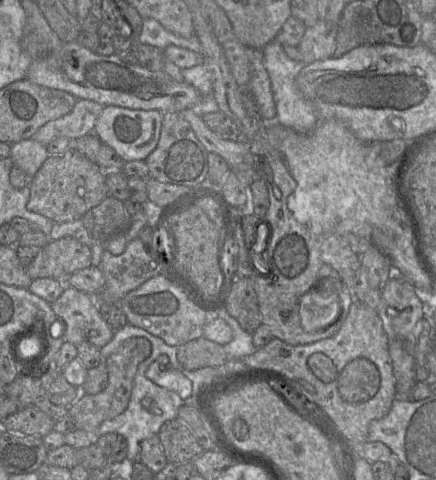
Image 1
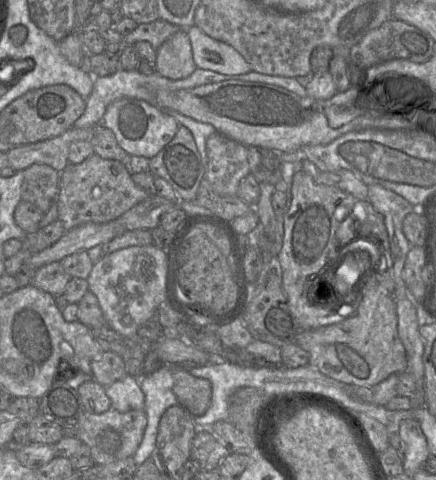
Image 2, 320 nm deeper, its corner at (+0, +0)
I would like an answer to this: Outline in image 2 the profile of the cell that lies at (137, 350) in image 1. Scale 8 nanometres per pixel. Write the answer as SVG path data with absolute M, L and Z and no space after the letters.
M110 408L100 414L85 411L77 423L77 437L90 448L94 464L110 464L127 457L133 457L141 444L146 425L147 417L144 410L119 412Z

